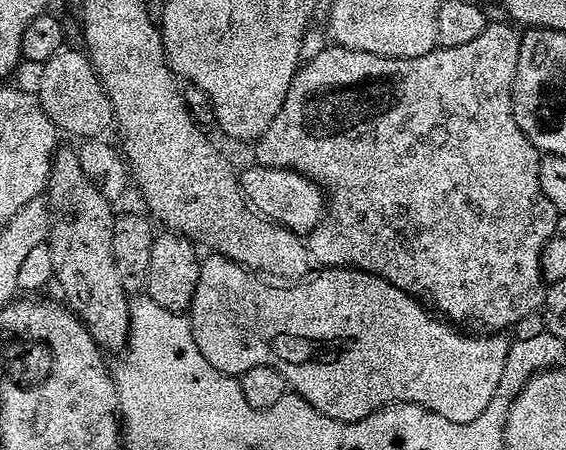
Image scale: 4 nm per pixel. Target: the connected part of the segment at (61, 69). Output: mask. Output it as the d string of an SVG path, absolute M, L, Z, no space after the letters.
M61 51L42 65L43 77L39 80L37 95L43 103L45 114L49 114L60 133L67 135L68 132L78 138L99 138L113 124L111 100L90 59L82 51L79 52Z

